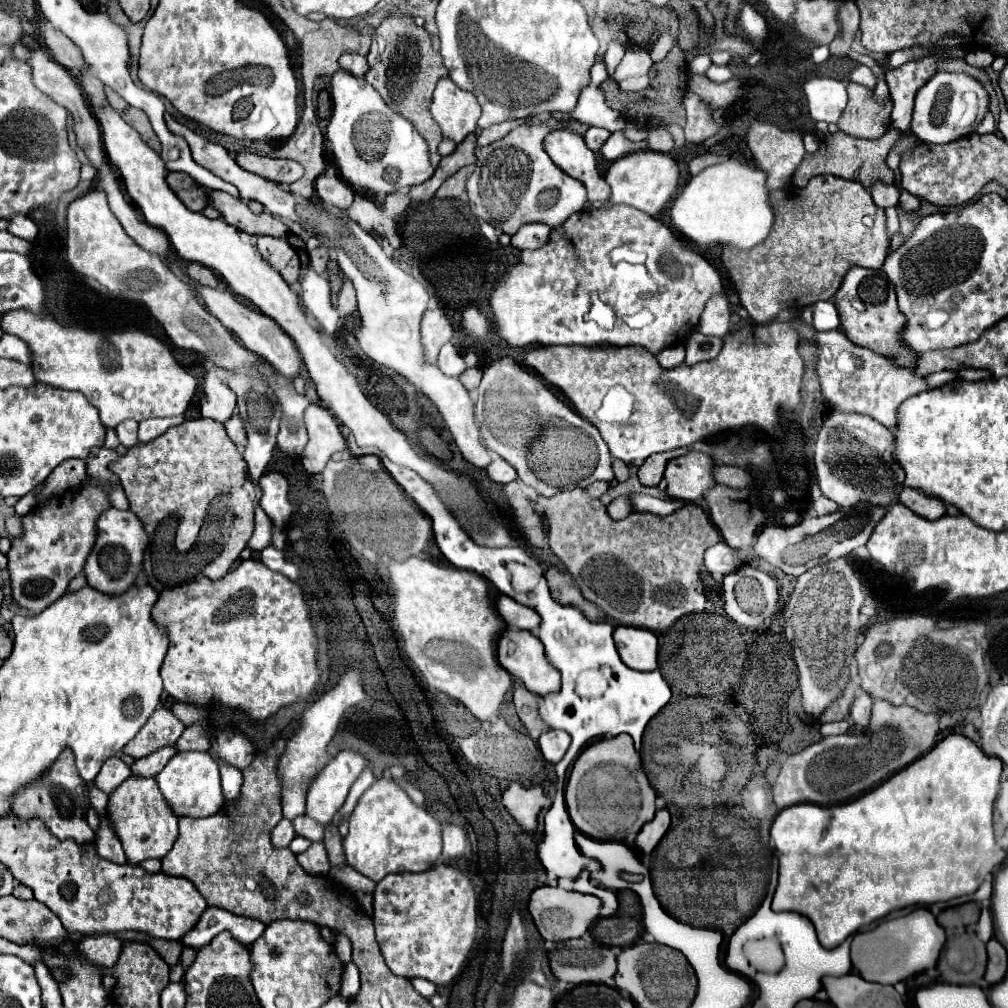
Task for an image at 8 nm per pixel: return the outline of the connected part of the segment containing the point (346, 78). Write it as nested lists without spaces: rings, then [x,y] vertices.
[[[340,69],[331,77],[331,88],[333,107],[326,137],[330,141],[342,177],[356,191],[368,189],[372,193],[394,193],[400,187],[420,185],[434,175],[436,167],[432,167],[430,163],[430,151],[424,137],[416,131],[412,123],[408,123],[408,119],[402,119],[396,111],[392,111],[370,83],[360,77],[352,77],[348,71]]]

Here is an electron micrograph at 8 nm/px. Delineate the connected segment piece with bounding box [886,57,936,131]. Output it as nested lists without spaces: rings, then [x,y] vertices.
[[[924,57],[924,59],[918,59],[918,61],[910,61],[910,63],[904,63],[898,69],[888,69],[886,71],[890,97],[894,101],[892,127],[896,127],[900,131],[910,129],[914,95],[924,83],[930,81],[930,77],[934,73],[936,73],[936,59],[934,57]]]

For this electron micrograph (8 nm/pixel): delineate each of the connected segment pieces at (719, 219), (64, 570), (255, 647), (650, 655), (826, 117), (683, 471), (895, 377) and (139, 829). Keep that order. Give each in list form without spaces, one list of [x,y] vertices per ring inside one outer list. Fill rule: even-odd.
[[[732,159],[710,165],[690,179],[690,183],[672,203],[670,215],[674,231],[698,247],[706,249],[714,245],[730,245],[740,251],[748,251],[760,245],[766,235],[770,235],[774,223],[766,173],[758,167],[750,167]]]
[[[94,447],[86,459],[88,475],[92,483],[84,483],[78,489],[68,489],[62,495],[52,497],[46,505],[28,513],[24,523],[24,539],[14,539],[8,553],[8,571],[12,579],[12,595],[16,603],[28,609],[32,615],[44,611],[56,599],[60,599],[68,583],[84,569],[86,557],[90,555],[96,541],[96,519],[110,507],[108,489],[118,485],[116,475],[108,469],[112,461],[118,459],[114,449]]]
[[[246,559],[236,569],[232,569],[230,573],[226,573],[222,579],[212,581],[212,579],[208,579],[204,575],[198,575],[192,583],[186,583],[186,585],[180,585],[180,587],[174,587],[174,589],[168,589],[168,591],[162,591],[160,593],[160,599],[156,601],[156,605],[152,609],[152,617],[154,617],[154,621],[158,625],[162,623],[168,629],[170,649],[168,649],[168,655],[164,659],[164,665],[162,665],[162,679],[164,679],[164,689],[176,701],[192,703],[192,705],[198,705],[198,707],[206,707],[208,705],[208,707],[216,707],[216,709],[236,709],[236,711],[248,715],[254,723],[264,723],[280,707],[286,707],[286,705],[292,705],[292,703],[298,703],[298,701],[306,701],[306,703],[312,703],[314,701],[316,687],[318,687],[318,681],[320,681],[320,669],[316,665],[318,637],[316,637],[316,631],[314,631],[312,621],[310,621],[308,605],[304,601],[302,589],[294,581],[290,581],[288,577],[284,577],[284,575],[280,575],[280,573],[264,567],[262,561]]]
[[[616,627],[614,641],[622,661],[636,671],[658,669],[658,639],[652,631]]]
[[[812,77],[804,83],[808,111],[814,121],[838,123],[846,109],[848,94],[846,81],[832,77]]]
[[[698,451],[670,459],[664,473],[664,479],[668,481],[668,497],[686,503],[694,503],[704,497],[704,493],[716,485],[712,469],[712,457]]]
[[[824,331],[816,333],[818,347],[818,363],[816,373],[820,379],[824,399],[838,411],[844,413],[860,413],[880,421],[890,431],[896,431],[898,423],[898,407],[908,397],[922,393],[928,387],[924,377],[916,373],[914,367],[896,365],[892,357],[874,353],[868,347],[854,345],[842,331]]]
[[[134,775],[118,785],[108,799],[108,817],[128,861],[134,865],[146,859],[162,859],[178,839],[178,815],[168,807],[164,795],[160,795],[154,777]]]

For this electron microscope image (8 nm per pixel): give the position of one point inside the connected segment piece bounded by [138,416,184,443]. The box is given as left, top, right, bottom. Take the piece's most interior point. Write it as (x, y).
(149, 429)

